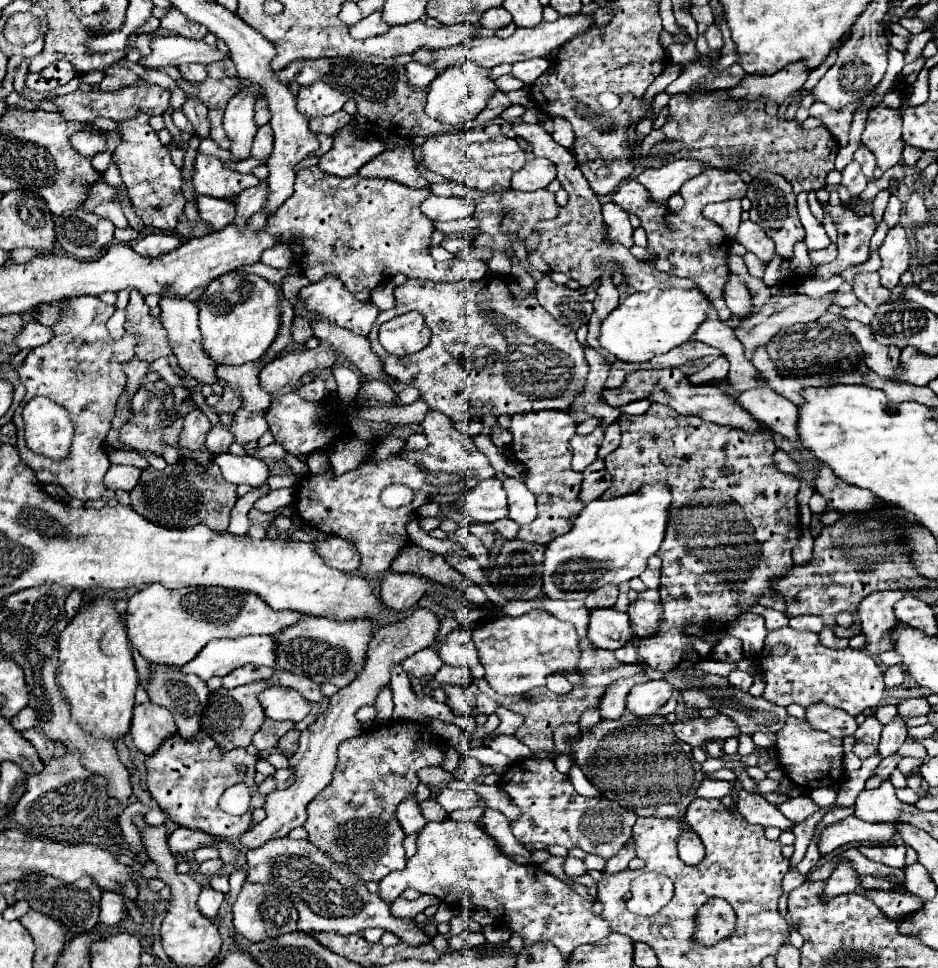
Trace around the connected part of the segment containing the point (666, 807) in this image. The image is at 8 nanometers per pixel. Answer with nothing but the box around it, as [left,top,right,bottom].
[570,710,704,816]

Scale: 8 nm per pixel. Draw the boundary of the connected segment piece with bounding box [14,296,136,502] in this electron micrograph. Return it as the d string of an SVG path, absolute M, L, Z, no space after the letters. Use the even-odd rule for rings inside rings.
M96 296L70 298L62 320L52 326L54 338L48 344L34 348L26 356L22 368L18 368L20 382L26 386L26 398L16 408L14 414L20 456L36 472L36 478L42 484L64 486L72 498L78 498L82 502L100 500L106 496L104 476L110 468L110 462L104 450L104 440L110 430L110 422L116 410L116 400L126 386L122 364L134 358L132 348L136 340L132 340L132 336L124 336L120 340L110 338L106 330L106 322L110 316L112 316L112 308L100 302L100 298ZM36 396L50 398L60 406L64 406L68 412L72 412L75 433L64 466L54 466L52 460L44 460L40 454L32 452L24 442L22 408Z

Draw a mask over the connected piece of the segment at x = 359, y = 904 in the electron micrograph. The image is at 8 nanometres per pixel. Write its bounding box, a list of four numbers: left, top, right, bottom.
[246,840,432,946]

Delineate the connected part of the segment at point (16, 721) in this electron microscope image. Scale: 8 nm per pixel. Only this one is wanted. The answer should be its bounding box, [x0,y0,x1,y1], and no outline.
[12,706,38,732]

